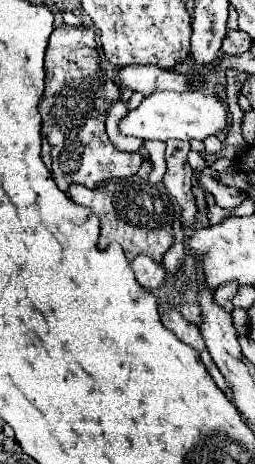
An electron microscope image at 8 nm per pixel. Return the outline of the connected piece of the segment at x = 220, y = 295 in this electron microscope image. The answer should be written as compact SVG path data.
M229 281L229 283L225 283L225 285L219 285L217 287L217 291L215 291L215 301L217 301L217 305L221 305L227 313L231 313L233 311L233 305L231 305L231 299L235 297L235 293L237 293L237 281Z

